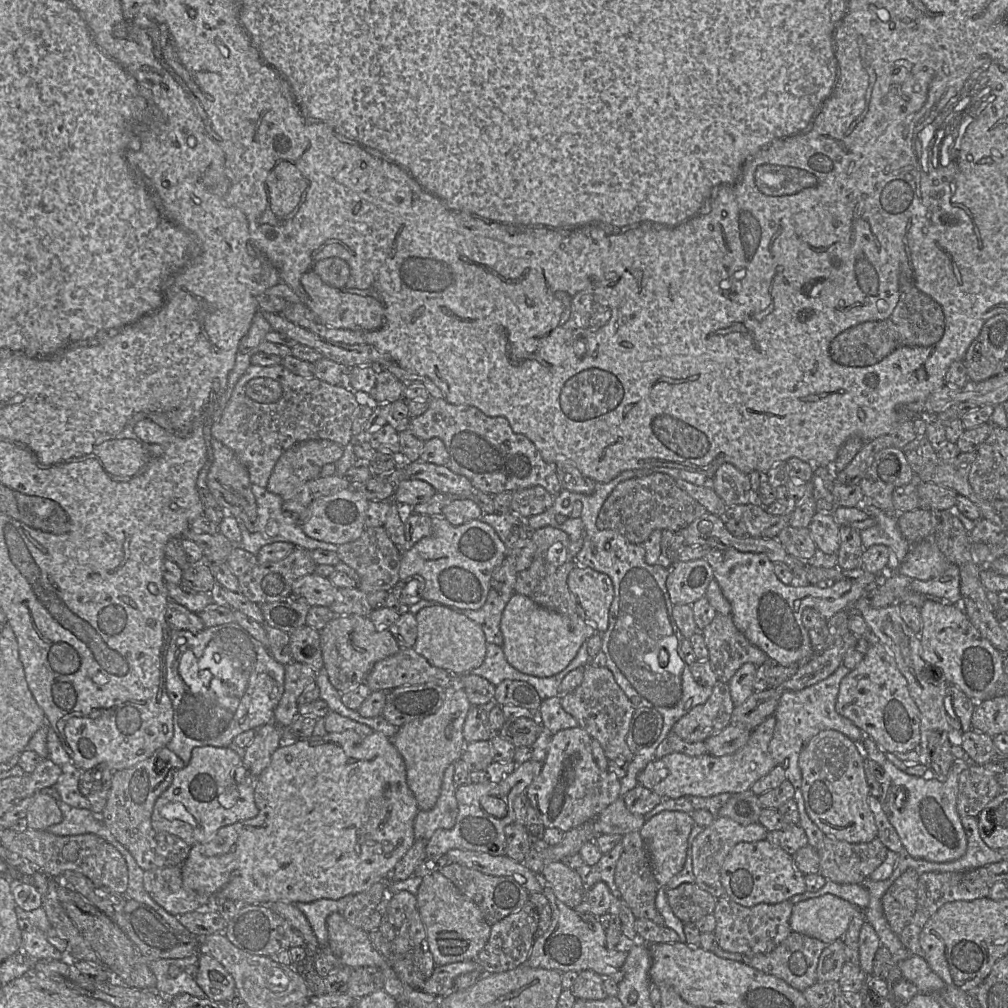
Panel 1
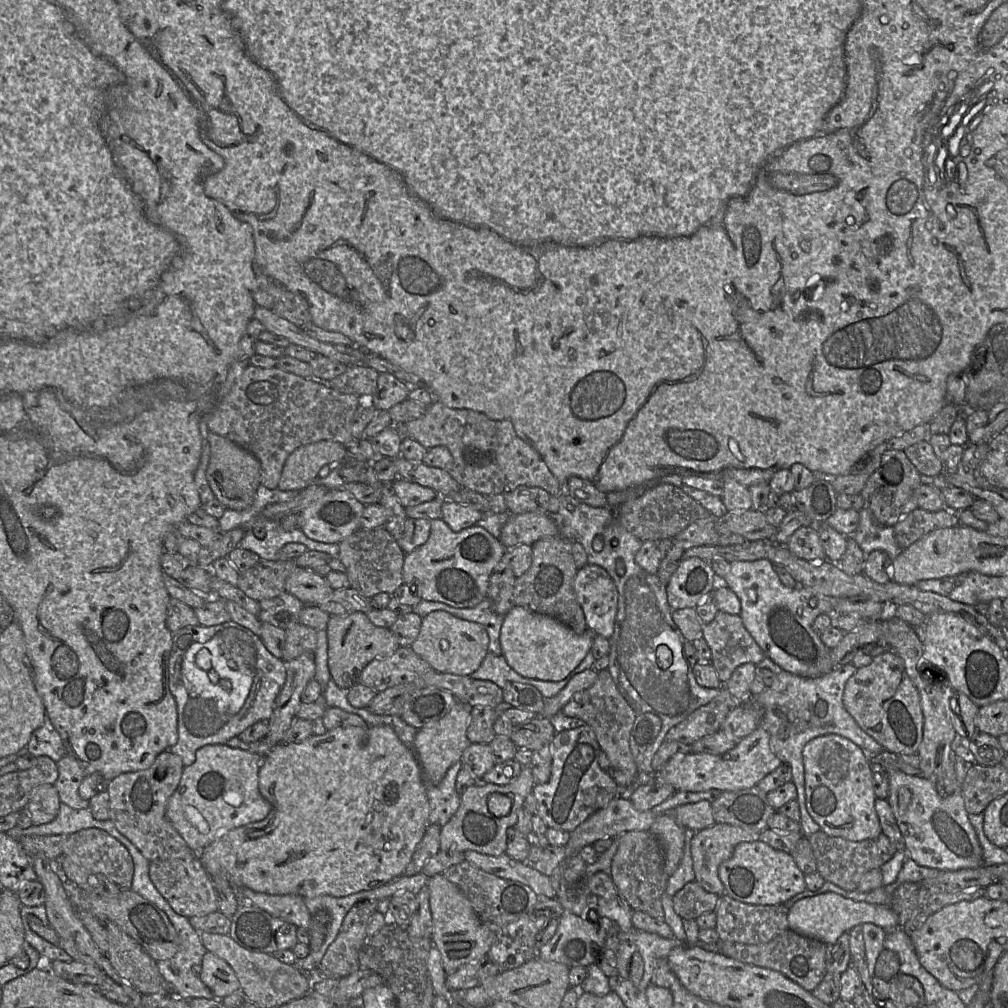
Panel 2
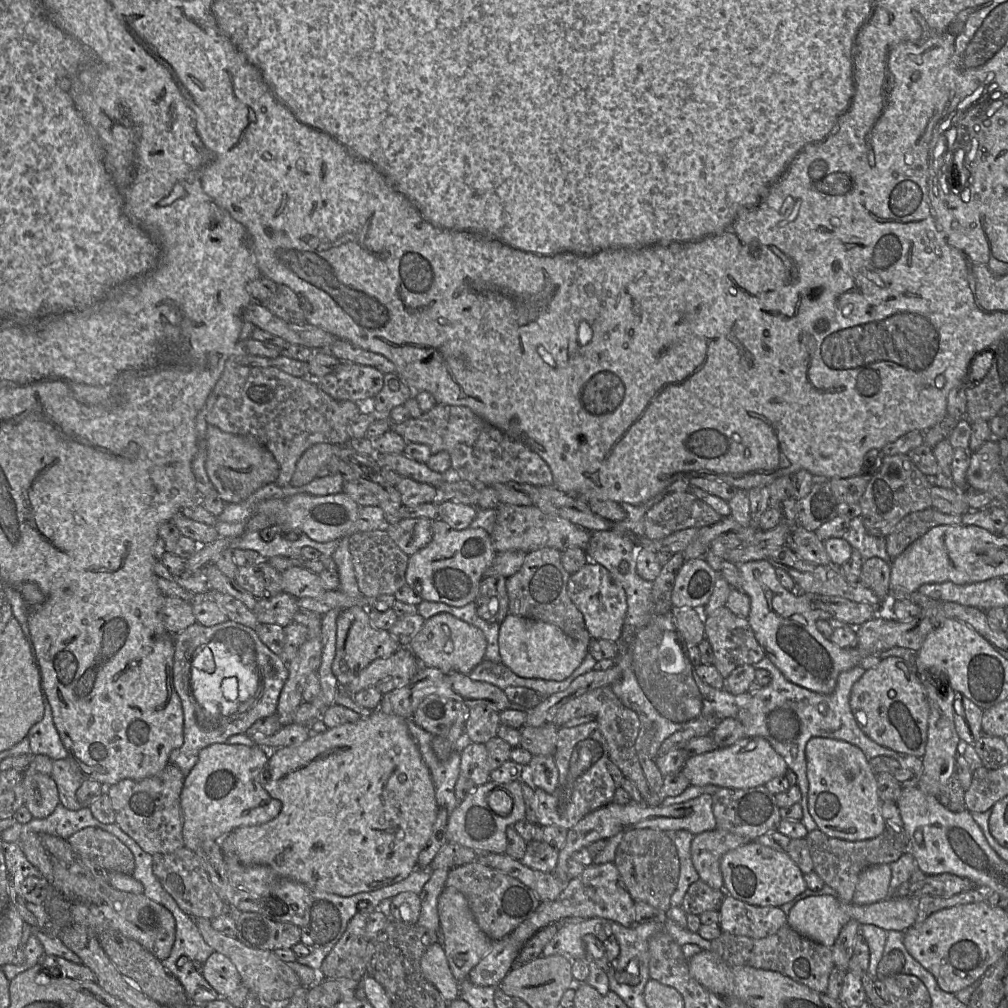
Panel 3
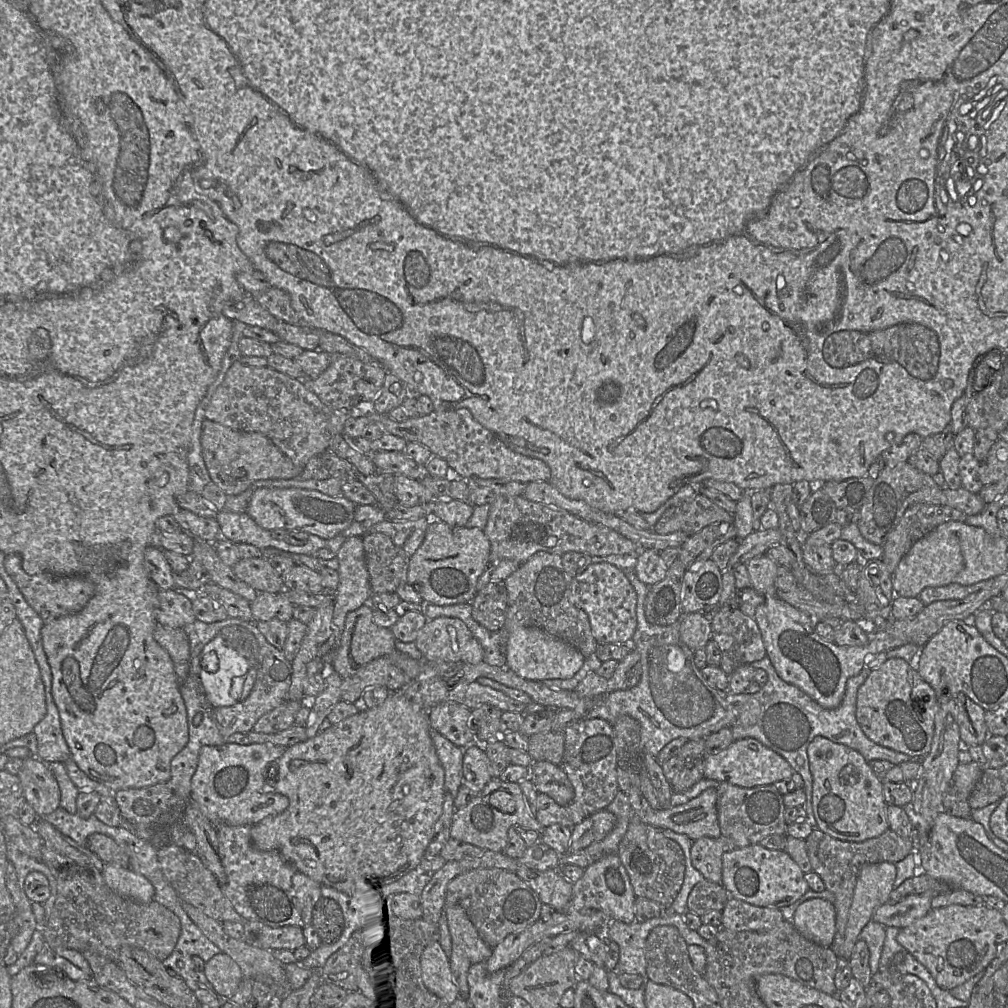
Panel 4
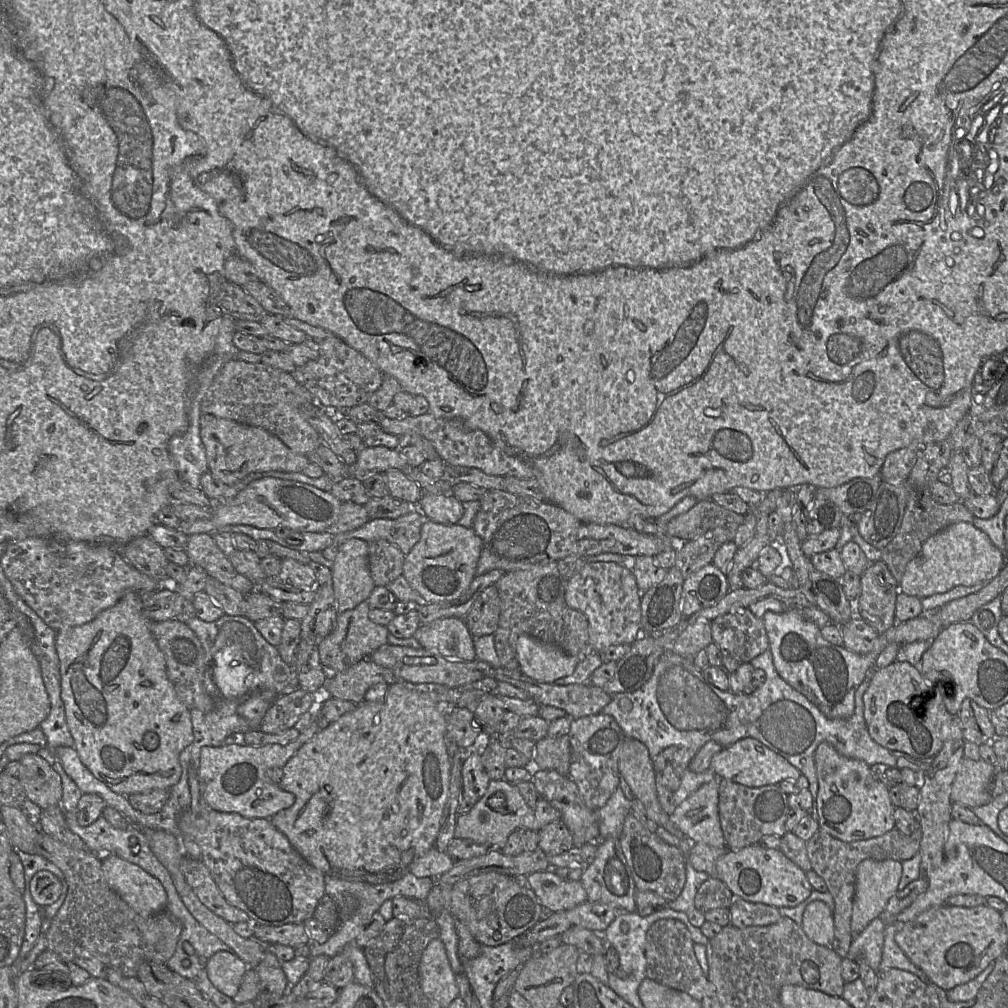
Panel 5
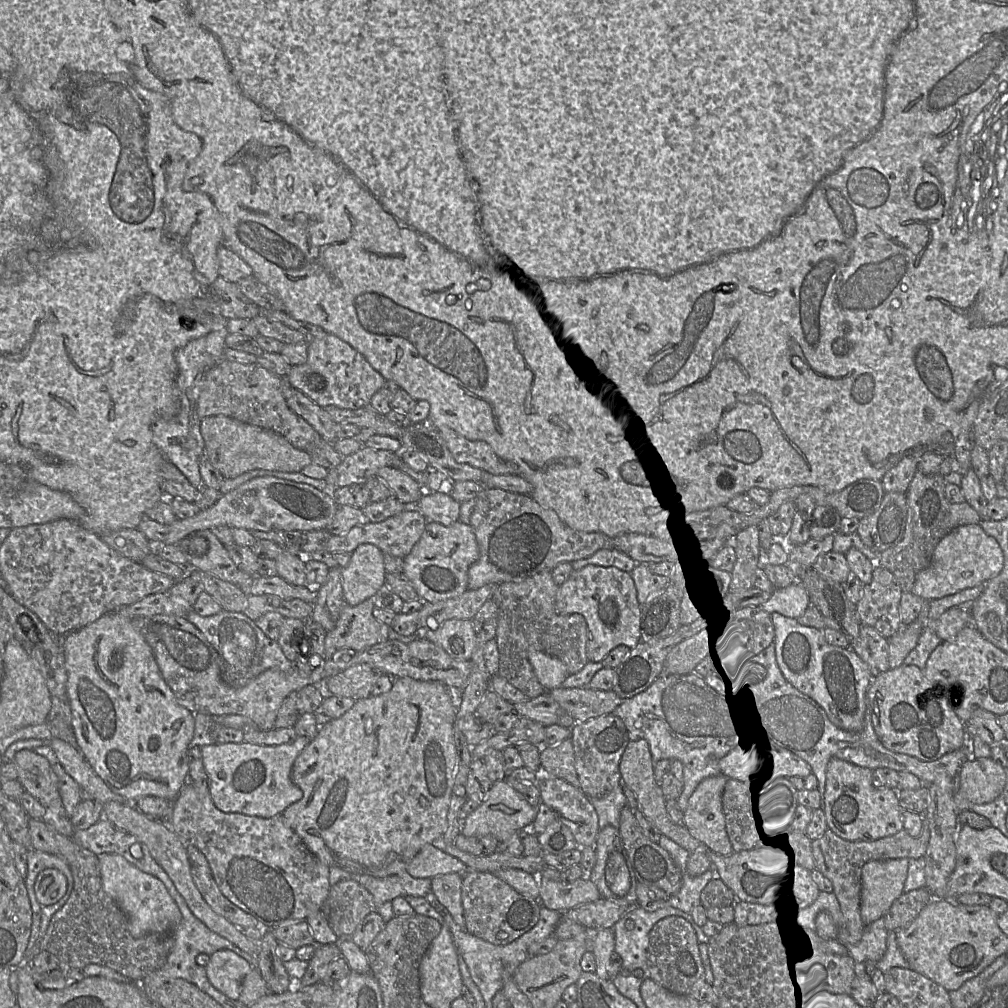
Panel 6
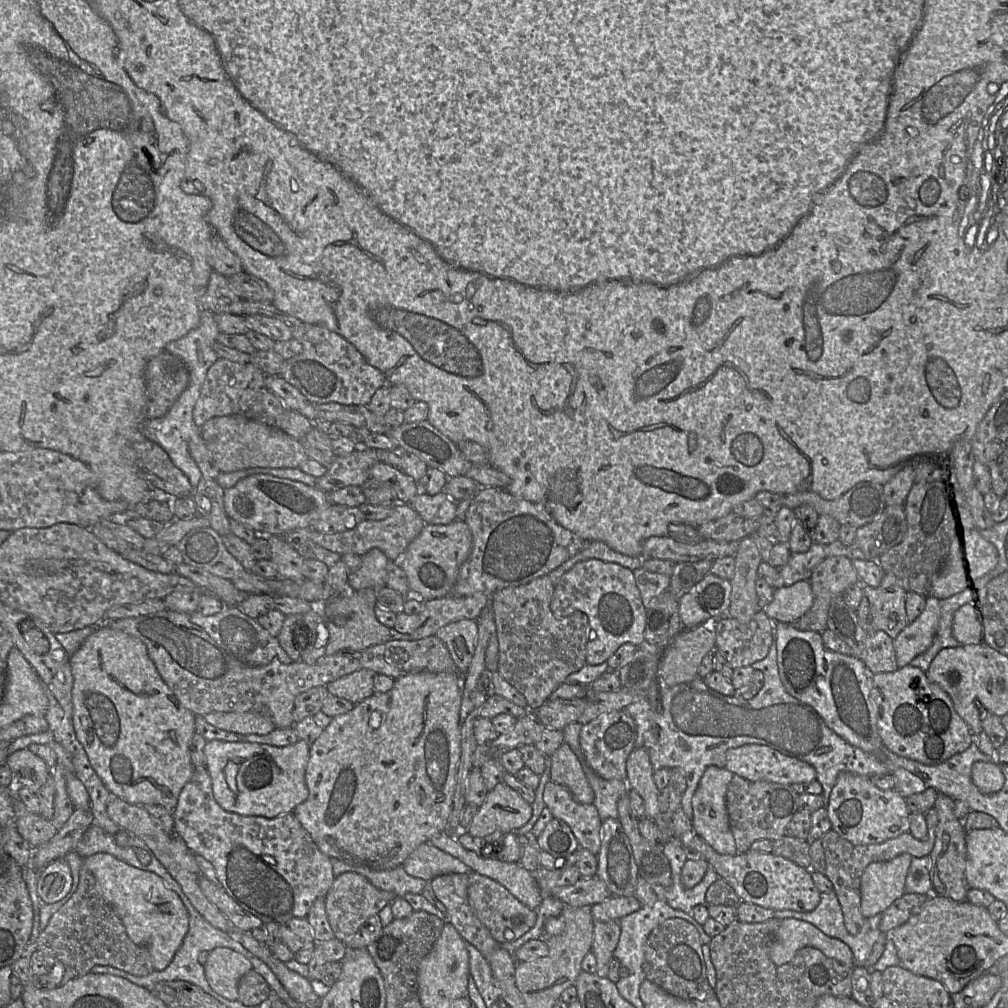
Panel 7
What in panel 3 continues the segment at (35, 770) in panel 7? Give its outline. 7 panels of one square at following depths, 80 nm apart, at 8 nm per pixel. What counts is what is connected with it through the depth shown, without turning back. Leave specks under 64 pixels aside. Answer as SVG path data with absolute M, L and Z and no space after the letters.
M42 773L26 774L23 787L25 806L35 819L47 818L60 804L58 787L52 776Z

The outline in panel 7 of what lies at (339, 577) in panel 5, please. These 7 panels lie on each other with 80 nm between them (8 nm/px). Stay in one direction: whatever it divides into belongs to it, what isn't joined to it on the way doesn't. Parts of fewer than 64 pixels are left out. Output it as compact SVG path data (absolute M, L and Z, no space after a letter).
M377 548L361 556L360 567L348 575L348 590L380 589L386 586L388 558Z

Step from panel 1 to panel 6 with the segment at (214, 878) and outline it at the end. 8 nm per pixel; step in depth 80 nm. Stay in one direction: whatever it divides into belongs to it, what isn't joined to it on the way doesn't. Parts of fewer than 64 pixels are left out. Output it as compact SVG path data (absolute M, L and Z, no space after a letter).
M409 677L393 679L389 692L357 700L342 716L320 726L317 736L296 758L291 771L291 780L302 790L303 797L281 814L286 825L295 831L310 852L329 867L335 866L352 874L365 874L377 878L385 878L405 871L424 845L441 840L448 826L447 815L457 770L454 723L459 706L459 693L455 693L443 683L415 680Z

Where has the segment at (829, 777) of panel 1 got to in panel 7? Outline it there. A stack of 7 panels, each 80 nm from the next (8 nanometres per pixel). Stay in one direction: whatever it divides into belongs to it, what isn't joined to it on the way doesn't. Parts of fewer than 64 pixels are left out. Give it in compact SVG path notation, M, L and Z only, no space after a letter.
M841 772L826 807L831 829L855 845L878 844L909 832L909 810L897 791L876 787L869 776Z

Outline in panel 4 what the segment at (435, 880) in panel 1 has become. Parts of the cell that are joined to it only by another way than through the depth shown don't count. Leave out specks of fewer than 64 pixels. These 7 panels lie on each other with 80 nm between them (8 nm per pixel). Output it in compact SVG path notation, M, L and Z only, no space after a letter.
M445 903L444 913L452 941L449 963L453 981L459 990L459 997L467 999L469 968L475 963L486 961L491 956L493 947L483 941L461 907Z

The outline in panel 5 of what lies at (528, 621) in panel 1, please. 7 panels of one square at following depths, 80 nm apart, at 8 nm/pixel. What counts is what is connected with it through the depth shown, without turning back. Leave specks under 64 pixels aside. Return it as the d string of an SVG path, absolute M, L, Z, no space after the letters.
M528 635L518 637L516 653L520 671L544 683L552 684L557 679L570 676L579 663L561 649Z

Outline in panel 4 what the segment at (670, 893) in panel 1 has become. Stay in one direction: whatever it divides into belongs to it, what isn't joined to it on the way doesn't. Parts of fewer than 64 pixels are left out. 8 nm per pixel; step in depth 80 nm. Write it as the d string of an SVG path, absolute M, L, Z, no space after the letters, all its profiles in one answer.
M703 879L697 883L688 896L688 910L699 916L710 910L722 912L731 895L723 884Z

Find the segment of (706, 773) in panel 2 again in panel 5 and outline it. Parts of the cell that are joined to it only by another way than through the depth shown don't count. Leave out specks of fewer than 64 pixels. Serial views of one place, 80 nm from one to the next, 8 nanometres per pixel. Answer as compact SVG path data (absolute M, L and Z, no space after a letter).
M743 738L731 746L723 748L721 752L712 757L709 769L714 771L719 778L748 787L778 785L785 779L797 780L802 775L800 770L790 764L787 759L755 738Z

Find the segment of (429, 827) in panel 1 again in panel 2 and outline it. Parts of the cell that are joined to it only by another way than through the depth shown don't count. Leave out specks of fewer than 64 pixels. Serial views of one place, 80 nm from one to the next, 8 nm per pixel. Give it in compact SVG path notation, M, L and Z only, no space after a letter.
M460 759L447 770L438 784L426 784L430 806L429 824L446 825L459 808L461 800L456 791L456 779L461 768Z

